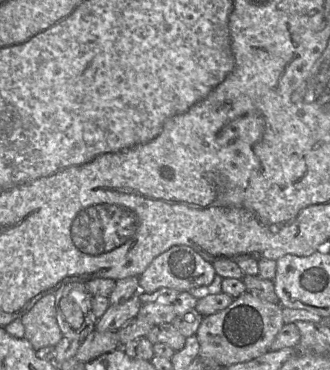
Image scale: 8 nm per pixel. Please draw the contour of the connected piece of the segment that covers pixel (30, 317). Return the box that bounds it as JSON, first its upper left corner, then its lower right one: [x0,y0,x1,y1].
[20,293,63,351]

